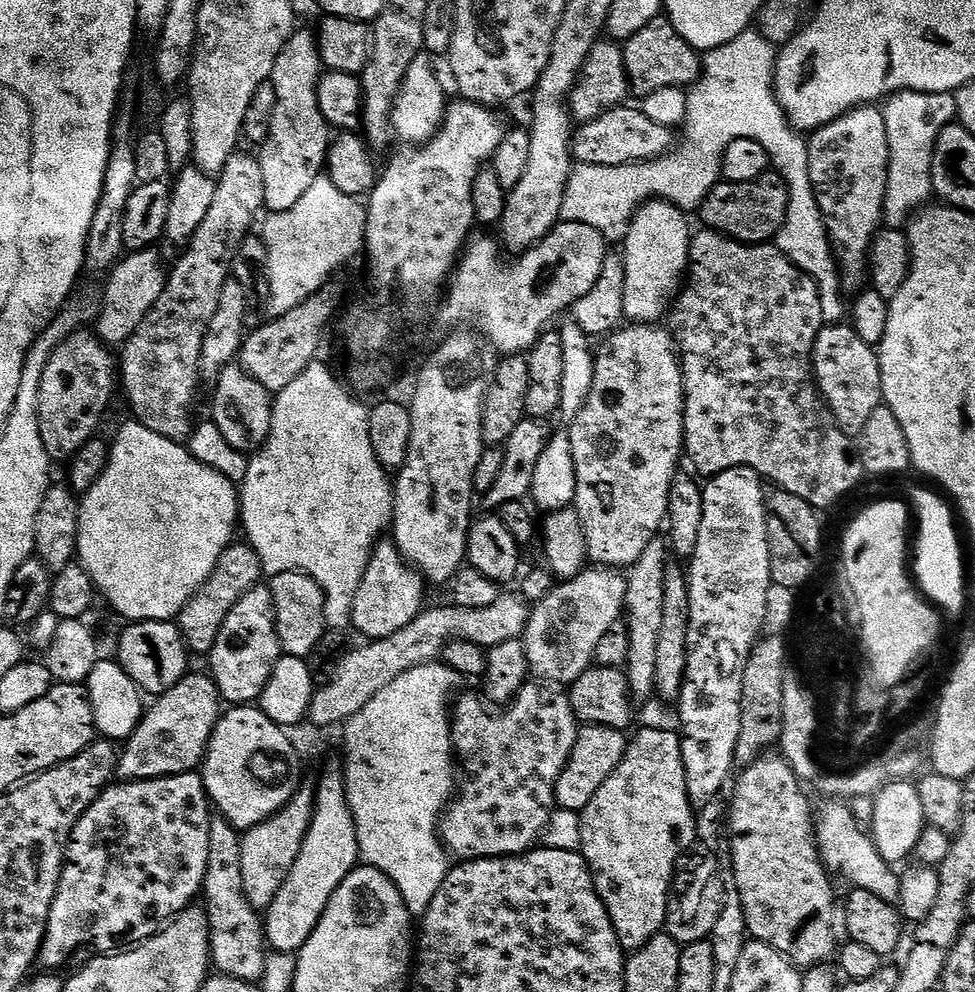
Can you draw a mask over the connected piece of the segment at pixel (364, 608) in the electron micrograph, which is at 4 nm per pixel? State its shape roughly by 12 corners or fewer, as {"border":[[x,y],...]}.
{"border":[[381,539],[354,594],[368,642],[424,611],[424,577]]}

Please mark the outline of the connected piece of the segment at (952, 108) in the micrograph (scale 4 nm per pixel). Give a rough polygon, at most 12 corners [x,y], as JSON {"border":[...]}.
{"border":[[951,92],[883,101],[894,196],[934,196],[934,146],[956,120]]}

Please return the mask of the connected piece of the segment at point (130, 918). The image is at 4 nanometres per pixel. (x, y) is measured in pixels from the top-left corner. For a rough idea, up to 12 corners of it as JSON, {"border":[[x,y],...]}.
{"border":[[199,771],[113,782],[72,831],[38,964],[201,895]]}

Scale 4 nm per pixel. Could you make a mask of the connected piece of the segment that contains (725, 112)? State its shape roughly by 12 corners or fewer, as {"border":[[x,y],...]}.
{"border":[[759,30],[705,51],[678,150],[639,165],[640,200],[695,213],[750,138],[787,186],[775,245],[845,315],[808,141]]}

